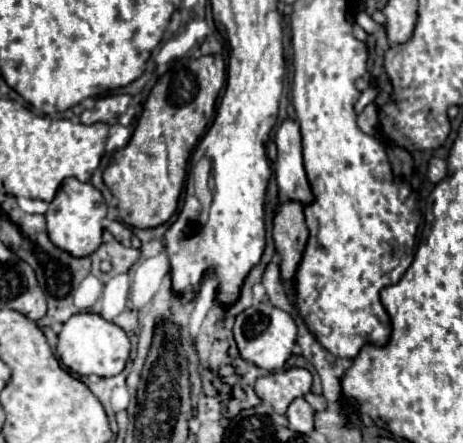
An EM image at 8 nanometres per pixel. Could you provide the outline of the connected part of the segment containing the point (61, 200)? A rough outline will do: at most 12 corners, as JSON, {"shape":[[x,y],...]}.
{"shape":[[65,179],[47,233],[73,257],[101,245],[107,205],[91,183]]}

